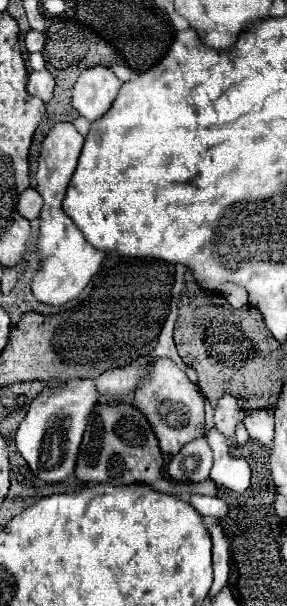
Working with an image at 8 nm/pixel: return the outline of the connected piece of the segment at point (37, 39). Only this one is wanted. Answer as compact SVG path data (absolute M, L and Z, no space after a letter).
M28 31L26 37L24 37L24 45L26 45L28 53L42 51L42 47L44 47L44 35L40 31Z

